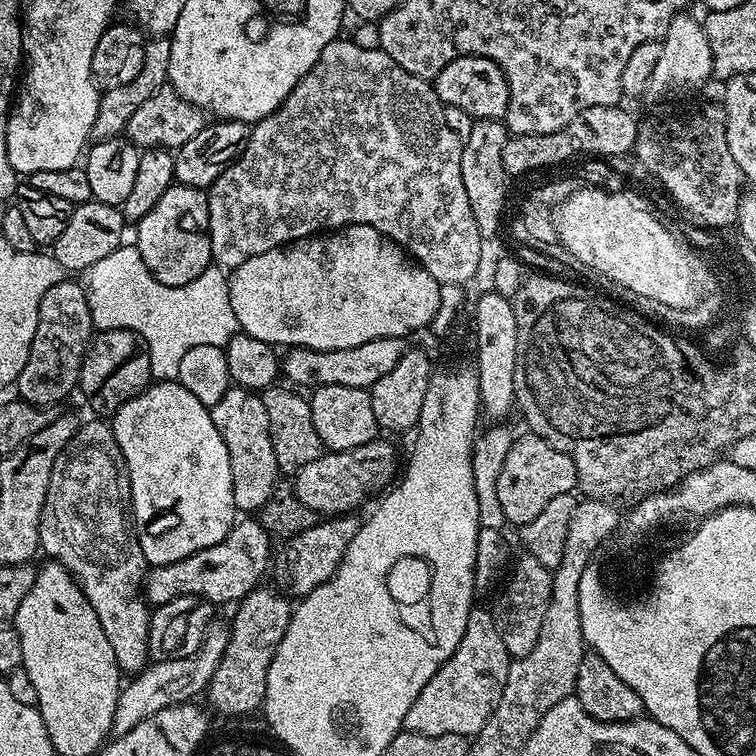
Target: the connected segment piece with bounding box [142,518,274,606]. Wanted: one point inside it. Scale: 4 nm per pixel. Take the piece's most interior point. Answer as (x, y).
(224, 574)

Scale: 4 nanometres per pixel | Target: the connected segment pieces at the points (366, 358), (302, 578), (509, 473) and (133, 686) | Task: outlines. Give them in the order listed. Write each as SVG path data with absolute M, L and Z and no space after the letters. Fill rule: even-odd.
M387 336L386 338L374 338L370 342L362 342L362 346L350 346L350 350L310 350L309 348L288 348L280 360L280 370L289 385L297 389L315 390L322 386L354 386L371 390L378 378L383 378L398 366L398 358L406 351L406 340L403 336Z
M356 514L329 516L321 519L314 526L310 526L310 530L302 530L302 534L291 537L285 543L288 545L281 552L279 549L278 559L274 564L277 580L275 583L285 593L291 594L293 597L296 595L296 598L306 597L318 586L322 586L322 582L326 582L336 573L346 554L346 546L350 546L354 534L358 534L362 523L361 517L358 517L359 515Z
M517 435L513 439L506 460L498 474L498 499L502 504L502 514L509 525L522 526L534 522L538 514L559 496L568 496L571 488L578 484L578 464L569 453L550 446L541 436Z
M219 622L213 623L205 632L202 642L196 645L195 652L189 652L182 658L174 658L172 660L157 660L149 663L148 667L142 672L135 673L132 680L123 685L118 698L118 706L114 710L114 722L112 723L111 735L113 737L127 734L129 730L134 730L134 726L138 726L138 722L142 722L146 718L150 718L150 714L158 714L158 710L166 710L175 704L187 704L197 699L196 695L203 693L207 689L208 684L214 678L214 670L218 670L218 662L222 662L224 651L228 645L229 629L224 628Z

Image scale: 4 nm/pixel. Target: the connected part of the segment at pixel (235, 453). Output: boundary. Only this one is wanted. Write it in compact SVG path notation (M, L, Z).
M231 386L210 411L214 426L218 426L222 442L226 442L226 450L230 454L230 474L237 509L244 514L259 513L260 507L274 495L278 487L276 479L282 476L274 458L274 446L268 429L270 414L266 414L263 395L250 388Z

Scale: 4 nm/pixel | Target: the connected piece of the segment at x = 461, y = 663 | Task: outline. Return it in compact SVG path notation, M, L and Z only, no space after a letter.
M487 607L471 609L466 618L466 630L450 658L440 667L438 674L422 686L422 694L414 698L414 706L406 710L403 731L422 734L423 736L437 736L438 734L458 734L469 738L476 735L486 726L490 714L498 706L502 698L502 690L506 686L506 674L510 657L502 637L498 634L498 626L494 626L494 618Z

